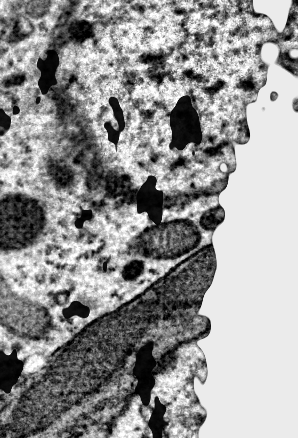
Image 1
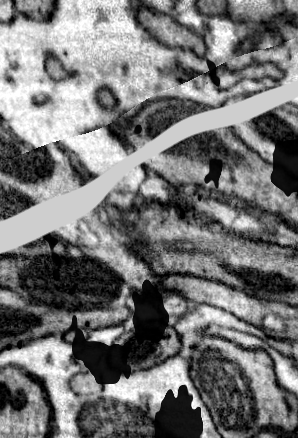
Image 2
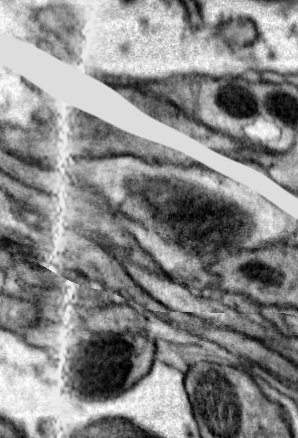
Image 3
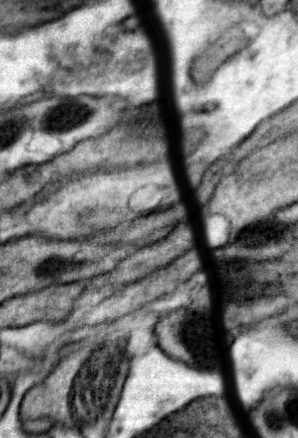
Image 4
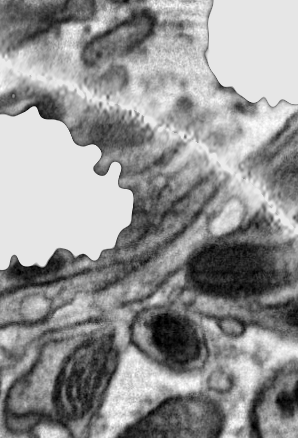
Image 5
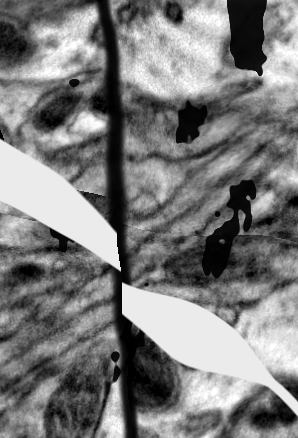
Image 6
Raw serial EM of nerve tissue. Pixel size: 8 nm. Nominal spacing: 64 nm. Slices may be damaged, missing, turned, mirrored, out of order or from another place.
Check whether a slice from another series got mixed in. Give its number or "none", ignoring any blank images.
1

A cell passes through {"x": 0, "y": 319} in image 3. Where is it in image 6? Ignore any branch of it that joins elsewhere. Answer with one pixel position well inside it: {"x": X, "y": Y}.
{"x": 295, "y": 263}

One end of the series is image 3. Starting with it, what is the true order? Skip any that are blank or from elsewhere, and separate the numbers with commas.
3, 6, 4, 5, 2

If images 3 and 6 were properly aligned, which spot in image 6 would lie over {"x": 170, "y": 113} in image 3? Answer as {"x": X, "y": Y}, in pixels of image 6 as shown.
{"x": 133, "y": 121}

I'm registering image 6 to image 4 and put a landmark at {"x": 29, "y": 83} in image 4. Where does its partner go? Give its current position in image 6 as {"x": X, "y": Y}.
{"x": 72, "y": 66}

